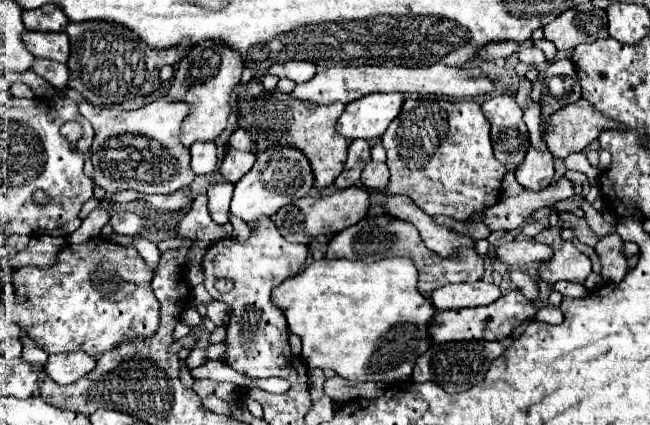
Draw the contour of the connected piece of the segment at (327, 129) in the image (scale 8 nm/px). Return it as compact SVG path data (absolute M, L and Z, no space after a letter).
M263 91L259 97L249 97L239 105L237 123L241 129L251 133L255 143L253 153L261 153L273 147L293 147L299 149L313 169L313 187L323 189L329 187L335 177L343 171L347 159L347 139L335 133L335 121L343 113L343 103L331 105L315 105L311 101L295 99L293 95L281 91Z

